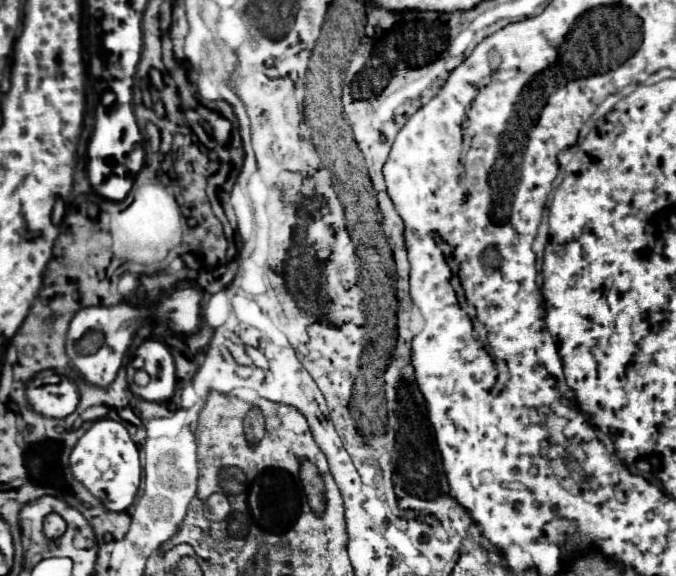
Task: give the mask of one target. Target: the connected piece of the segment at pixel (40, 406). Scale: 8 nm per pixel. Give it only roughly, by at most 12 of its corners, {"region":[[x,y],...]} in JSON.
{"region":[[74,380],[28,382],[30,406],[50,418],[64,418],[78,406]]}

